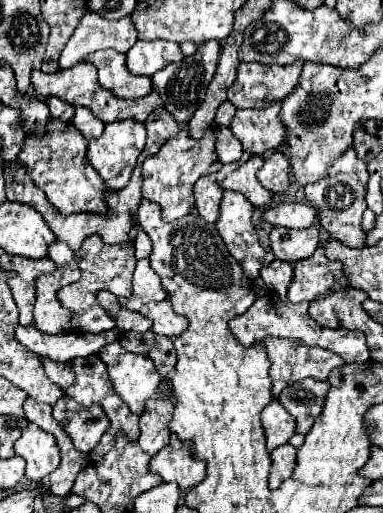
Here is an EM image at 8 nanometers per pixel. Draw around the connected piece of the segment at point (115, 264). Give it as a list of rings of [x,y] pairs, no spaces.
[[[88,236],[80,250],[74,252],[80,264],[82,278],[62,290],[58,290],[58,300],[64,308],[72,312],[72,330],[78,332],[90,332],[90,334],[100,334],[104,330],[114,328],[114,320],[98,306],[96,302],[96,292],[98,290],[108,290],[112,294],[120,296],[130,296],[132,294],[132,272],[136,266],[136,256],[134,256],[134,246],[132,244],[116,244],[108,246],[102,242],[100,236]]]

